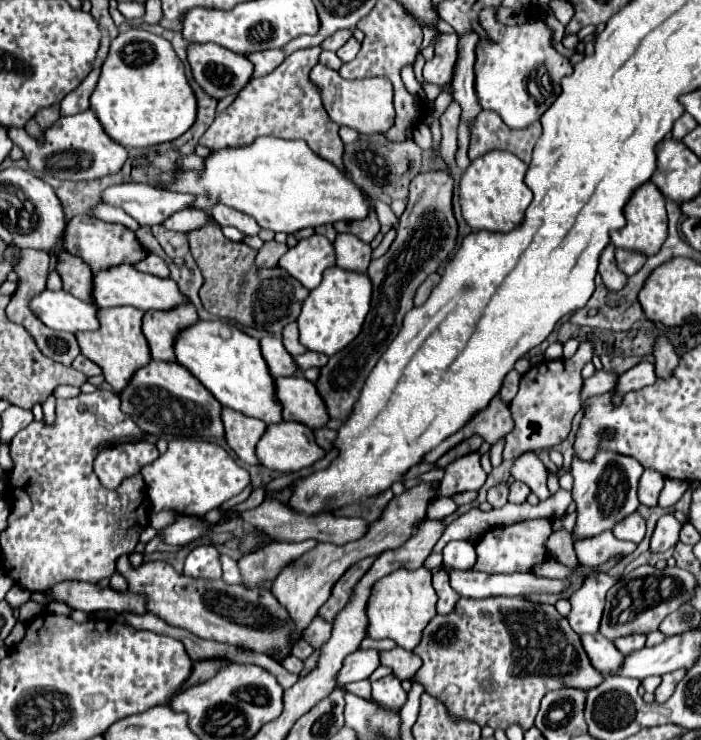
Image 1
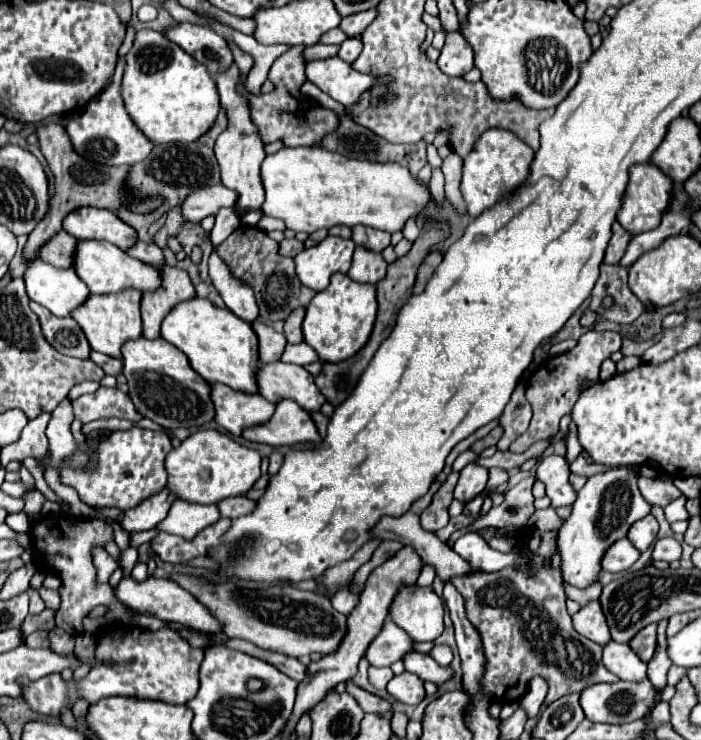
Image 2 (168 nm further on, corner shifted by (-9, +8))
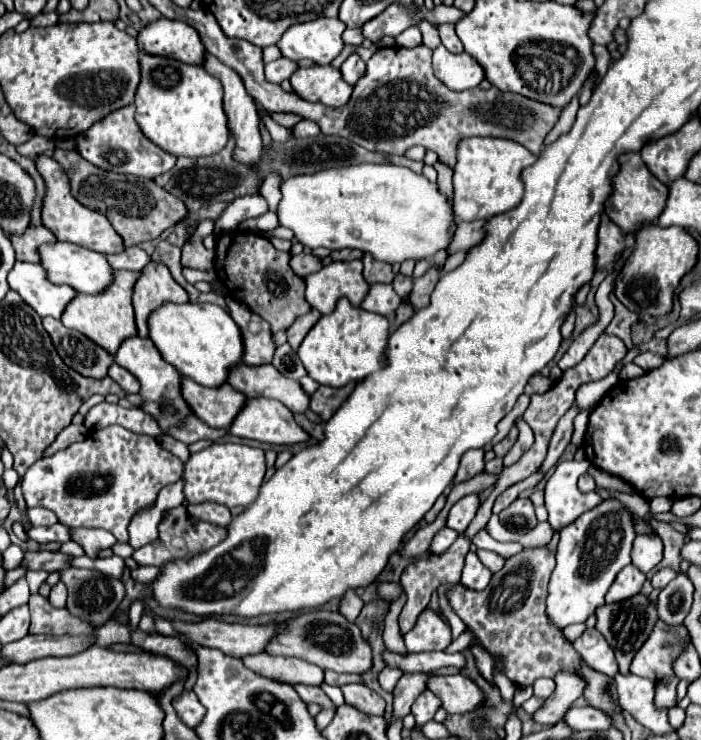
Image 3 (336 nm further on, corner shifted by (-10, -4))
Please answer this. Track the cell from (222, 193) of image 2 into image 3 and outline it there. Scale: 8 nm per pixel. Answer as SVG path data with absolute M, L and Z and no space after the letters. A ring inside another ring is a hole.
M251 194L251 196L241 196L231 200L225 210L215 218L215 234L223 234L223 232L233 232L243 220L261 216L267 212L267 202L263 200L263 196L259 194Z

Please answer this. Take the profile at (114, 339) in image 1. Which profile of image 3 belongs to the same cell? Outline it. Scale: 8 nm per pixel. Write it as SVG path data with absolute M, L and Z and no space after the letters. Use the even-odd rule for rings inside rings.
M119 270L115 274L115 280L111 284L111 288L107 288L103 294L99 296L89 296L89 294L77 294L73 298L73 302L65 308L61 322L67 328L73 328L81 334L85 334L87 338L91 338L95 344L99 344L101 348L105 348L107 352L111 352L115 356L115 352L119 350L119 346L123 344L123 340L137 336L137 328L135 328L135 312L133 312L133 304L131 304L131 296L133 296L133 286L139 280L139 272L127 272L127 270Z

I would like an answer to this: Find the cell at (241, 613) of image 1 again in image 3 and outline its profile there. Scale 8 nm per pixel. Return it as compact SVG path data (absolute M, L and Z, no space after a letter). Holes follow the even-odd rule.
M311 610L279 624L275 640L269 640L265 652L271 656L301 658L309 664L333 672L361 674L371 668L371 648L361 638L361 630L353 622L347 622L341 614L329 610Z

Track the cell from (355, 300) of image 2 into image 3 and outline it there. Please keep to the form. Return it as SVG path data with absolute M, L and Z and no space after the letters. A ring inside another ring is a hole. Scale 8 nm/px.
M339 298L335 310L331 314L323 314L309 330L297 354L313 380L339 388L353 380L359 382L381 368L381 352L385 350L389 328L391 322L385 316L375 316L373 312L353 306L347 298Z

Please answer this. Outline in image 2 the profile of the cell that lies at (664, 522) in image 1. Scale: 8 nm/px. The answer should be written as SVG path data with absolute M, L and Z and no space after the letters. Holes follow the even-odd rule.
M662 538L662 540L656 540L654 544L652 560L664 560L670 564L674 560L680 560L680 554L682 554L680 542L676 542L674 538Z

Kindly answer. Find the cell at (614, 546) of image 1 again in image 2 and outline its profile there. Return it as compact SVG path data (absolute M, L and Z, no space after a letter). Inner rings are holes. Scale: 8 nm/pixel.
M618 540L610 552L606 552L606 560L602 560L602 568L612 574L626 572L636 560L640 558L640 552L630 544L630 540Z

